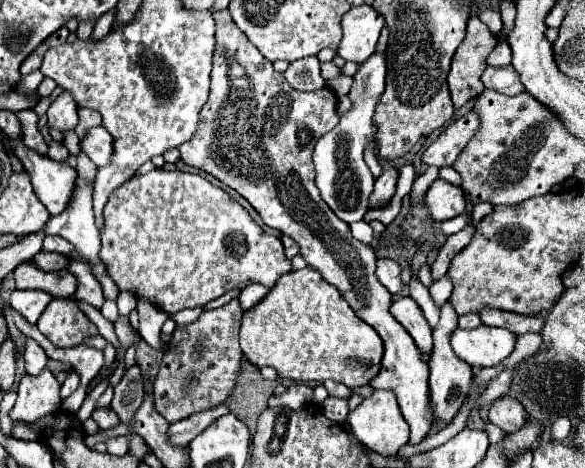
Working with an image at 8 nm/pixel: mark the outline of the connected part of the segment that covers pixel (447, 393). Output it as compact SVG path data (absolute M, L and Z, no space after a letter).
M445 303L441 307L441 319L439 325L433 329L433 355L429 361L429 389L431 389L431 399L435 403L435 419L443 419L443 421L451 421L453 415L459 411L459 407L463 405L465 397L467 397L467 389L469 389L469 381L473 377L473 369L469 367L469 363L465 363L463 359L457 359L457 355L451 349L451 333L457 329L457 319L459 315L453 311L453 307L449 303Z

